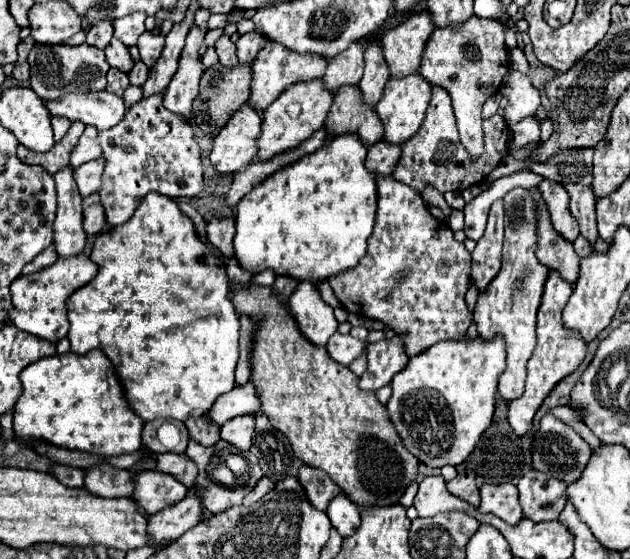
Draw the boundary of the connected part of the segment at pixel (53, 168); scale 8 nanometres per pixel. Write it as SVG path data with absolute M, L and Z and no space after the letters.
M73 122L69 132L65 134L65 138L61 138L61 142L55 142L55 146L49 152L29 152L29 148L17 148L17 156L21 158L21 162L25 164L39 164L43 166L47 172L55 174L57 170L61 170L63 166L69 164L69 156L75 150L81 134L83 134L85 126L81 122Z

